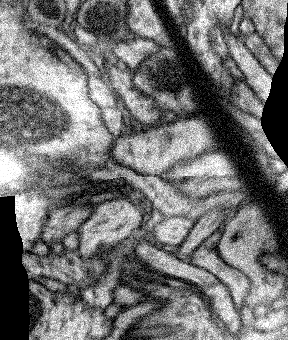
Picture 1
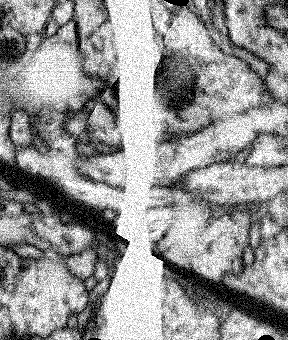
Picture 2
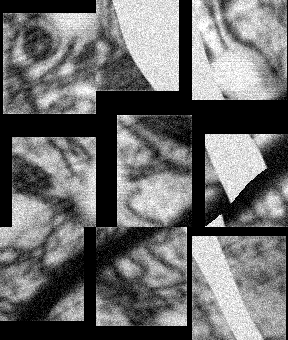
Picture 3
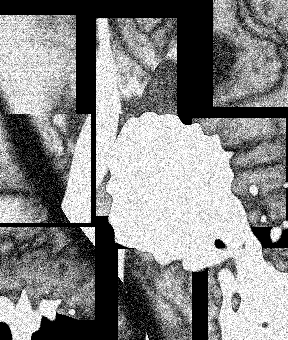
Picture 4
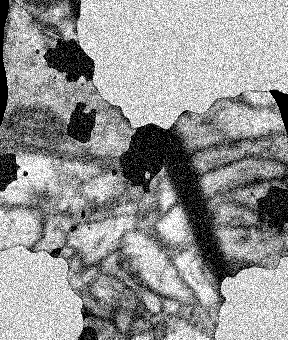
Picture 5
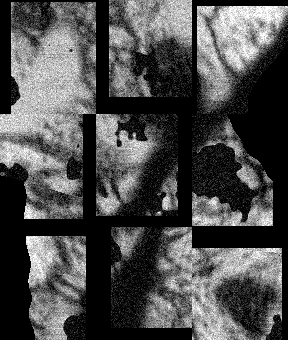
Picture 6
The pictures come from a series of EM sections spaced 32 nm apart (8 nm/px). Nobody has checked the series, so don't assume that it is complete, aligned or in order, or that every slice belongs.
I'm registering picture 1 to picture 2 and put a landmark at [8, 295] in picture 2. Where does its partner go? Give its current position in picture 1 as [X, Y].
[44, 328]

